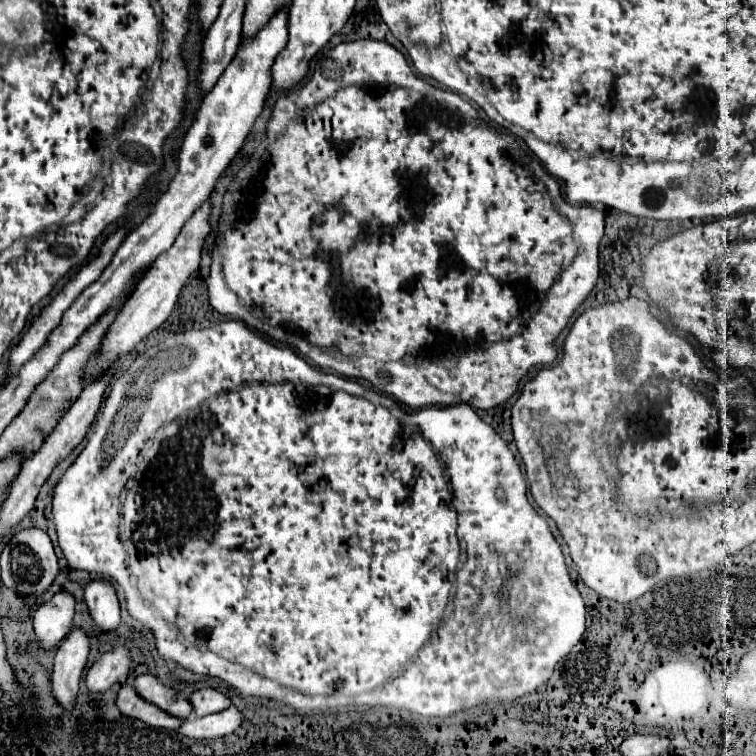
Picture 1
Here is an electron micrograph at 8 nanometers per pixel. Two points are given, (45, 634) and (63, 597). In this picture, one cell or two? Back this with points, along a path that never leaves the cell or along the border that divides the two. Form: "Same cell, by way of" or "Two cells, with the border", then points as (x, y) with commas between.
Same cell, by way of (43, 632), (60, 616)

